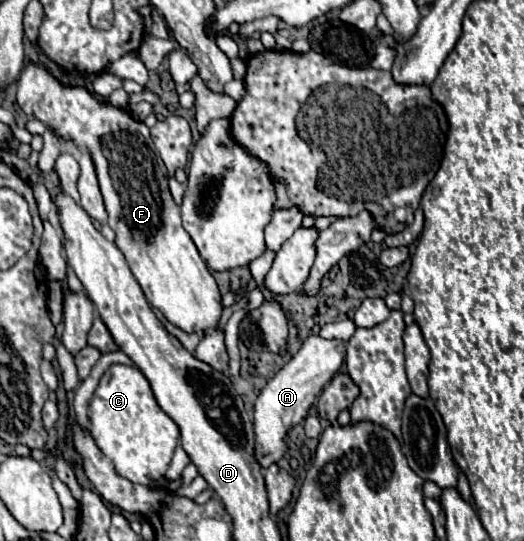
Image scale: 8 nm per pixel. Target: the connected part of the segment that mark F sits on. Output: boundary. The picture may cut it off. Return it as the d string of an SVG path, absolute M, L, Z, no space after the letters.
M28 61L18 79L18 105L20 109L42 121L48 129L54 131L56 137L70 141L72 145L86 149L92 155L94 169L98 175L98 185L104 197L104 205L108 211L108 225L116 233L116 245L126 257L126 263L136 277L138 285L144 291L148 303L158 309L170 323L180 327L182 331L190 333L208 333L218 325L222 305L220 305L220 291L218 285L208 271L206 263L202 261L194 241L184 231L180 221L180 207L174 203L170 189L168 189L168 175L166 167L156 153L156 147L150 139L150 129L144 121L132 117L130 111L118 109L106 103L104 97L90 93L86 87L70 87L60 83L48 69Z

